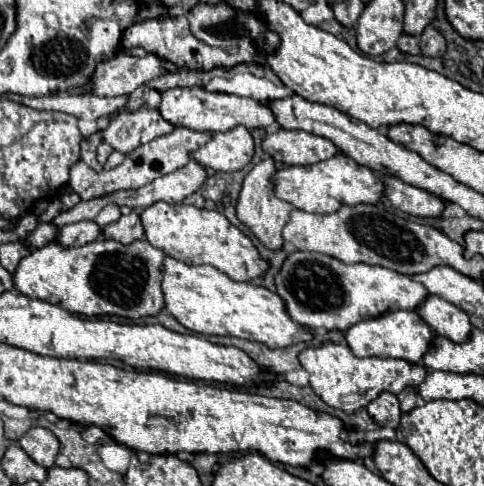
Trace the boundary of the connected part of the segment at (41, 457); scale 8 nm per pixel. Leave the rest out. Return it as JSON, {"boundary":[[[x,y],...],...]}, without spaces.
{"boundary":[[[33,427],[19,439],[21,449],[41,467],[49,469],[53,465],[55,455],[59,453],[59,441],[49,429]]]}

